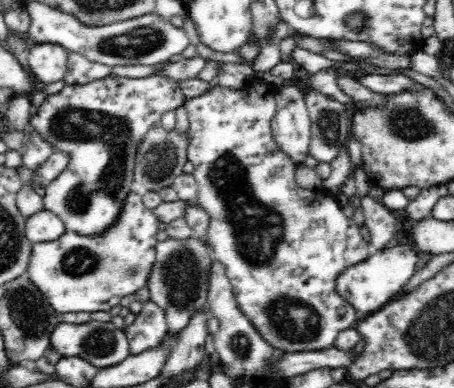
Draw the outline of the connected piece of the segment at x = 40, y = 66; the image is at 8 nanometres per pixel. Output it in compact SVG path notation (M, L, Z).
M36 43L27 55L28 71L44 83L60 81L68 69L68 52L69 50L58 44Z

